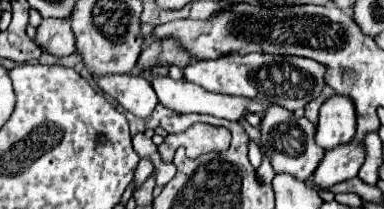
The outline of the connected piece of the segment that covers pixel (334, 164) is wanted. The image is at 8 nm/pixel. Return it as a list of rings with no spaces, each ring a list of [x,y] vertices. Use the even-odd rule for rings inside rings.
[[[348,142],[338,148],[326,150],[324,160],[320,162],[314,176],[310,178],[310,186],[326,190],[338,182],[358,176],[358,170],[364,164],[364,158],[366,158],[364,144]]]

